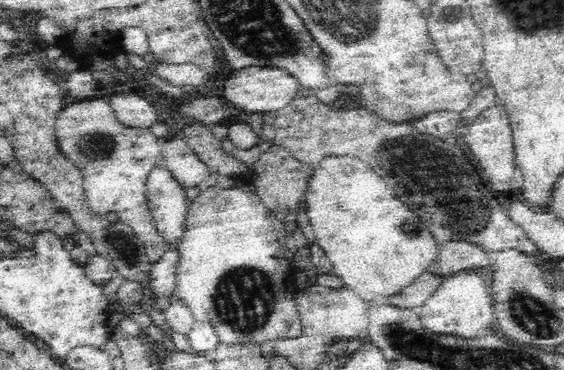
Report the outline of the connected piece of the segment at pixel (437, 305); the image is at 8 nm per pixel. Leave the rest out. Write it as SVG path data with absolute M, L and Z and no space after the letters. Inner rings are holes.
M473 268L459 270L441 279L433 294L426 298L417 311L423 328L461 338L481 338L493 330L495 323L493 294L487 290L485 280Z

